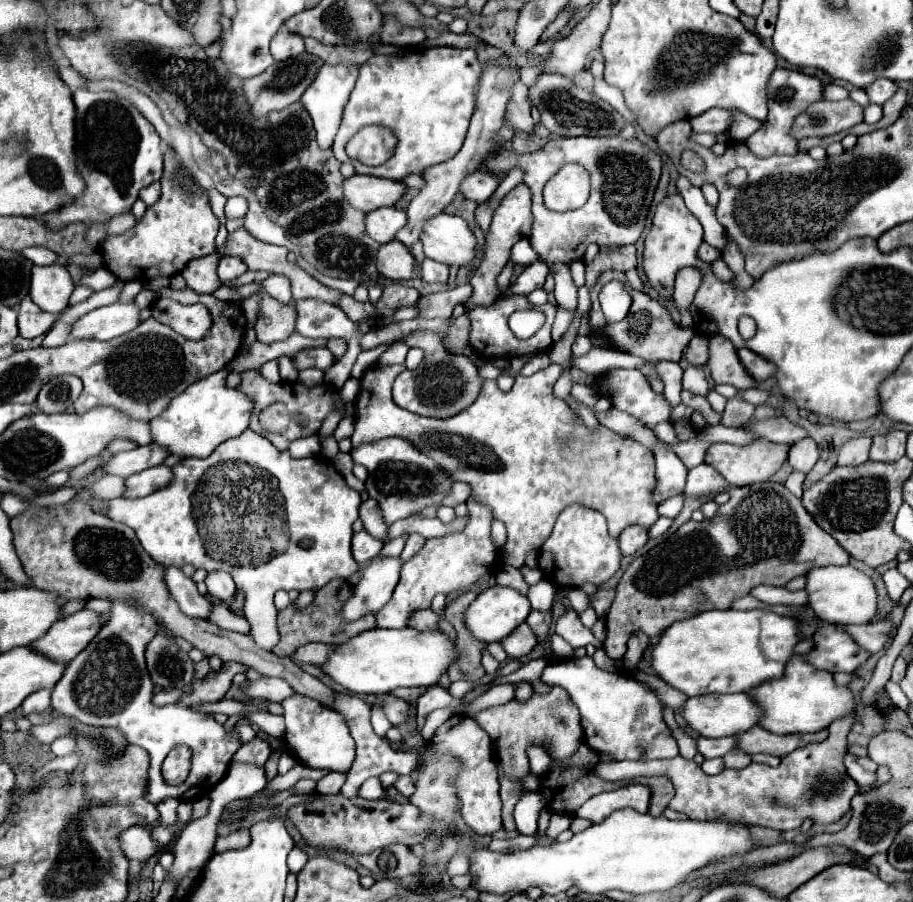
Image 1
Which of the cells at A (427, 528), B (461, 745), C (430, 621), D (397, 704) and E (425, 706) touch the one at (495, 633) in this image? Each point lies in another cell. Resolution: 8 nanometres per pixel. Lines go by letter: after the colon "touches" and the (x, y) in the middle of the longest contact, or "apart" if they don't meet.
A: apart
B: apart
C: apart
D: apart
E: apart

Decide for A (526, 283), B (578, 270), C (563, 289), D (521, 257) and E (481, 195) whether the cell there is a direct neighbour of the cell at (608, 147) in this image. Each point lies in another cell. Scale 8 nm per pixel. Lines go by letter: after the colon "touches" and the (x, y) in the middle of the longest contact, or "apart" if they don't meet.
A: touches (544, 263)
B: touches (575, 261)
C: touches (560, 263)
D: touches (532, 249)
E: touches (491, 173)

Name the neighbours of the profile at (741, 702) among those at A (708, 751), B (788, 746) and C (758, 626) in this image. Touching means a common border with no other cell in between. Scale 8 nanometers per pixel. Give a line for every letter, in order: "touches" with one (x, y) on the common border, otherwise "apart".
A: touches (718, 737)
B: touches (746, 729)
C: touches (717, 693)

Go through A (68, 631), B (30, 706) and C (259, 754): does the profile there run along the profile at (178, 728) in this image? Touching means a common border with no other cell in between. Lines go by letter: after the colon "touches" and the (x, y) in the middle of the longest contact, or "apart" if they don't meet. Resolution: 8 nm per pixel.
A: touches (87, 643)
B: touches (50, 699)
C: touches (234, 752)

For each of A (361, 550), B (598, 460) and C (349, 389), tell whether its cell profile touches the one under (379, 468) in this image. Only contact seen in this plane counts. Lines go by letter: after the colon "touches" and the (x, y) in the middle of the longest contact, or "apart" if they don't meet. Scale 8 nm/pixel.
A: apart
B: touches (415, 448)
C: apart

